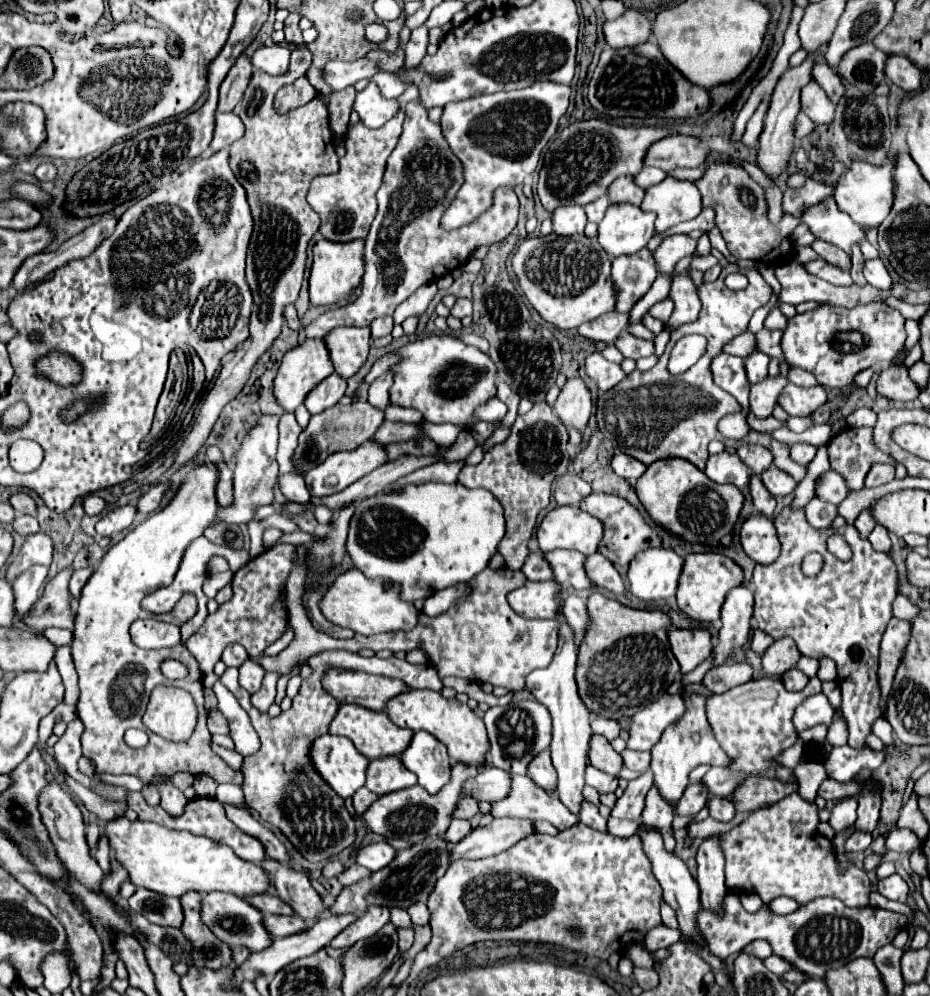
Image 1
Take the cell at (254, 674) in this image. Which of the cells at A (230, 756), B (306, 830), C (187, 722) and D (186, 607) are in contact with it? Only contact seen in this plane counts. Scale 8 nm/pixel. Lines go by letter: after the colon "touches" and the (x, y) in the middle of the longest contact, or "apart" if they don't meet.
A: apart
B: touches (240, 684)
C: apart
D: apart

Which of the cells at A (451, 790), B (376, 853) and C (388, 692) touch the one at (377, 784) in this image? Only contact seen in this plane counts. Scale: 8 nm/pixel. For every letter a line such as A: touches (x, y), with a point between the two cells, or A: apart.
A: touches (398, 789)
B: apart
C: apart

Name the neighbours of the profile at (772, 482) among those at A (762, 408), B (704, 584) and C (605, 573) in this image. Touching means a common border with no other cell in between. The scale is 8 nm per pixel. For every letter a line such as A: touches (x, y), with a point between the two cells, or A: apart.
A: apart
B: apart
C: apart

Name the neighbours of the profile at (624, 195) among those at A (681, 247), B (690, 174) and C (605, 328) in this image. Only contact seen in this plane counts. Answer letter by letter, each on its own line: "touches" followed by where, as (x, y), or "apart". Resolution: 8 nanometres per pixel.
A: apart
B: apart
C: apart

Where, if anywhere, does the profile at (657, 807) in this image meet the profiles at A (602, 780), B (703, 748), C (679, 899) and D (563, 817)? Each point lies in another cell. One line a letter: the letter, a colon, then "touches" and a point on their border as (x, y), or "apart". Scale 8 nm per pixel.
A: apart
B: touches (663, 795)
C: touches (663, 842)
D: apart

